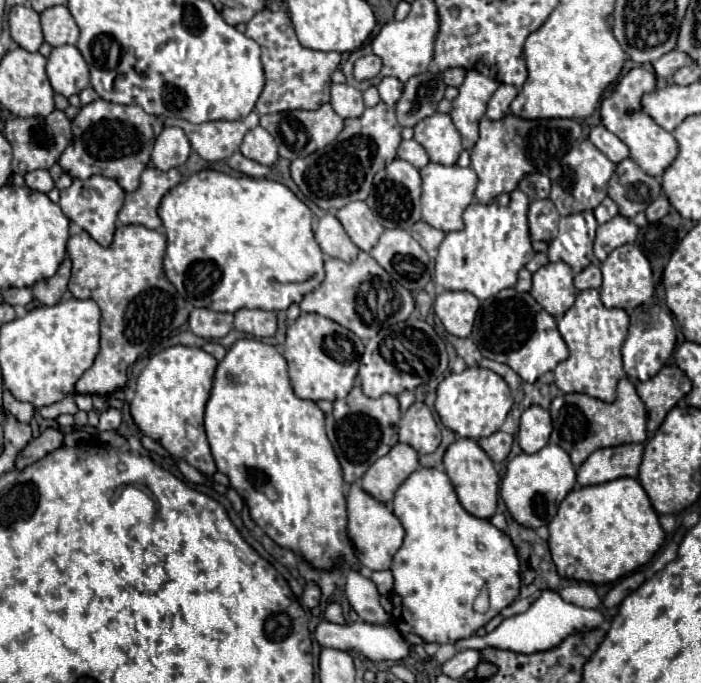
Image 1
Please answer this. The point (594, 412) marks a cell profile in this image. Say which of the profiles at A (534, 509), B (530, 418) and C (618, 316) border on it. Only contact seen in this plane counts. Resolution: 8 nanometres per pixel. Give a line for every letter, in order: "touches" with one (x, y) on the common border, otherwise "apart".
A: touches (566, 453)
B: touches (551, 424)
C: touches (593, 396)

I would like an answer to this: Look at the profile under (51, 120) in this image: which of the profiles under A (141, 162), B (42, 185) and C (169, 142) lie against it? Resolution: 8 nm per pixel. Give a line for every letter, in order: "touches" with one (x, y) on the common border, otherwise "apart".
A: touches (68, 143)
B: touches (36, 169)
C: apart

